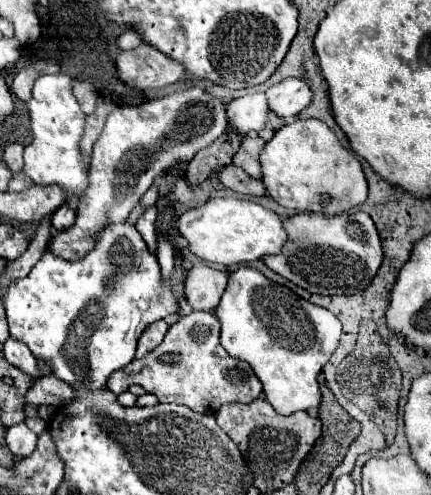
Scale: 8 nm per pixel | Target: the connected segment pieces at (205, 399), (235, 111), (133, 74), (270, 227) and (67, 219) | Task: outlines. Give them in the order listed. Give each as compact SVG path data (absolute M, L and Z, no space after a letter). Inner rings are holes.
M193 311L183 315L173 323L159 347L149 351L141 359L133 359L123 369L115 371L107 385L115 395L127 391L131 383L141 385L145 391L153 393L159 403L181 403L197 413L215 413L223 403L251 403L261 395L261 381L253 369L233 359L219 341L221 325L213 313Z
M249 93L233 99L227 105L227 119L235 131L241 135L257 133L265 127L271 109L267 105L265 93Z
M149 43L117 55L119 79L137 89L159 89L177 83L185 75L183 63L167 57Z
M237 197L211 199L193 209L185 209L177 219L177 229L189 241L189 249L197 257L221 265L251 263L265 255L277 255L287 241L283 219L275 211Z
M61 205L55 213L53 213L53 219L51 219L51 225L57 229L57 231L65 231L69 229L73 223L75 223L75 211L69 209L69 205Z

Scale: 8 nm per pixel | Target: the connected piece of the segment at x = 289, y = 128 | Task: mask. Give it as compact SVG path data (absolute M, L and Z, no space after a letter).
M295 119L283 125L261 151L261 167L267 193L283 207L339 215L367 199L367 179L361 163L319 119Z

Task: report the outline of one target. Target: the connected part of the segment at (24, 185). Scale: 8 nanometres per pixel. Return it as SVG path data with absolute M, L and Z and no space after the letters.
M15 173L11 179L9 179L9 185L7 185L7 191L9 193L21 193L29 187L33 187L35 181L31 177L27 177L25 173Z

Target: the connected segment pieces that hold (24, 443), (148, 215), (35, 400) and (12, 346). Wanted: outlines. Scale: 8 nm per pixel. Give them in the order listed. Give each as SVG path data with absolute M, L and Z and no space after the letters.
M17 423L17 425L7 429L5 443L7 443L7 447L11 449L13 455L27 457L27 455L31 455L35 451L37 435L25 423Z
M149 207L139 217L135 225L137 231L145 239L145 243L147 243L147 247L149 247L151 253L157 251L157 227L155 227L155 223L157 223L157 209L155 207Z
M45 375L45 377L37 379L33 383L33 387L25 393L25 405L33 405L37 409L41 405L63 407L65 403L69 403L69 399L73 399L73 389L69 385L65 385L65 381L61 381L53 375Z
M11 337L5 341L5 359L15 365L17 369L25 371L31 377L41 377L41 369L37 365L37 359L33 357L33 353L29 353L27 345L21 345L19 341L13 341Z

